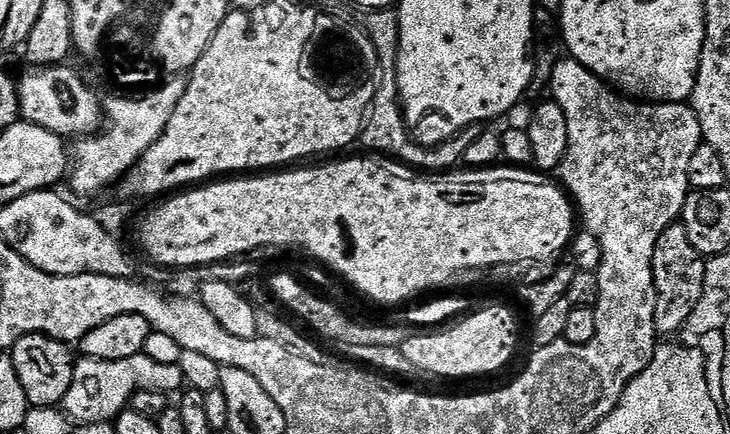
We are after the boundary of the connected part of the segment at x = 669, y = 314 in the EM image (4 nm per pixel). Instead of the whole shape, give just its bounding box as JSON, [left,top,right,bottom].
[654,223,706,338]

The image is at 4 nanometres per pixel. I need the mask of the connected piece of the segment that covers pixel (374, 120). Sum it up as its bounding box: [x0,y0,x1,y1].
[359,8,486,170]

